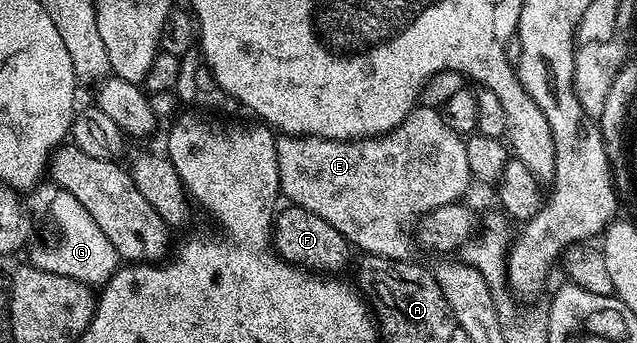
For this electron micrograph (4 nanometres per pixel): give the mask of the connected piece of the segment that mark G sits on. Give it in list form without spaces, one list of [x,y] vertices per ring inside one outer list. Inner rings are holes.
[[[62,190],[55,192],[50,203],[50,217],[58,228],[58,238],[54,245],[42,245],[34,253],[32,264],[36,269],[43,269],[52,275],[67,277],[91,287],[101,287],[117,274],[120,258],[116,247],[108,240],[108,235],[96,227],[96,219],[76,203],[76,197]]]

